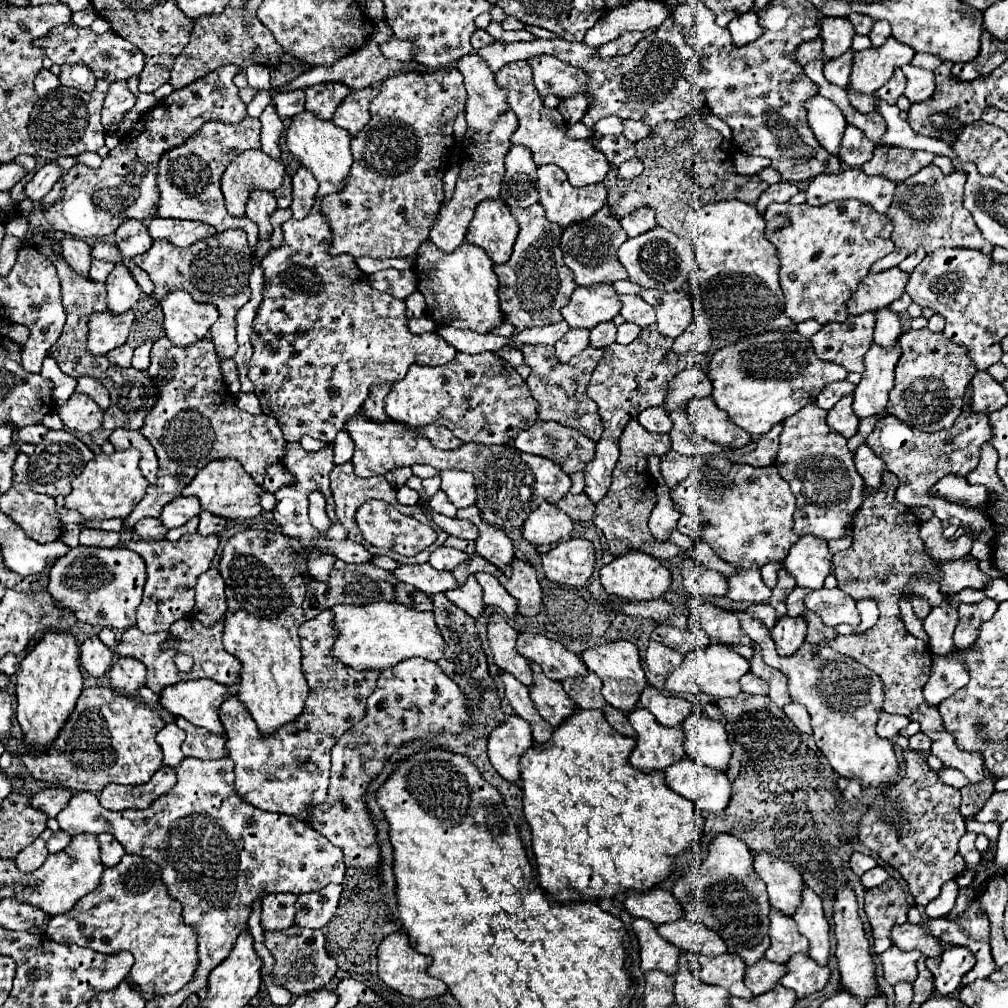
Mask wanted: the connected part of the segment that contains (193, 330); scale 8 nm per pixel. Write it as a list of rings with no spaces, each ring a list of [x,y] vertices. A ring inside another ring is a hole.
[[[172,290],[160,300],[168,340],[176,346],[190,346],[202,340],[218,318],[214,304],[196,302],[186,290]]]

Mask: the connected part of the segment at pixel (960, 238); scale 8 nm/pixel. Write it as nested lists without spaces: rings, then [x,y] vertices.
[[[934,164],[922,168],[904,182],[898,182],[892,204],[888,208],[888,216],[892,218],[894,224],[892,242],[898,248],[908,250],[908,254],[916,252],[916,248],[920,246],[926,248],[928,254],[944,246],[950,248],[966,246],[990,254],[994,246],[982,238],[978,226],[974,224],[974,218],[970,216],[970,212],[966,212],[962,204],[964,182],[966,182],[964,172],[952,172],[950,176],[944,176],[940,168]]]

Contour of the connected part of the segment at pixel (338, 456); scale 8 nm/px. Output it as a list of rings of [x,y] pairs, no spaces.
[[[344,430],[338,432],[332,448],[334,448],[334,464],[344,464],[352,460],[352,440],[350,436],[346,436]]]

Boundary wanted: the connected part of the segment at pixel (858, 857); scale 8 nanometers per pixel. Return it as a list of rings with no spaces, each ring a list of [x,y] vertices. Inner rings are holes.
[[[854,852],[852,858],[850,858],[850,868],[856,876],[862,876],[864,872],[872,870],[876,866],[876,860],[872,856],[866,856],[866,854],[860,854],[860,852]]]

